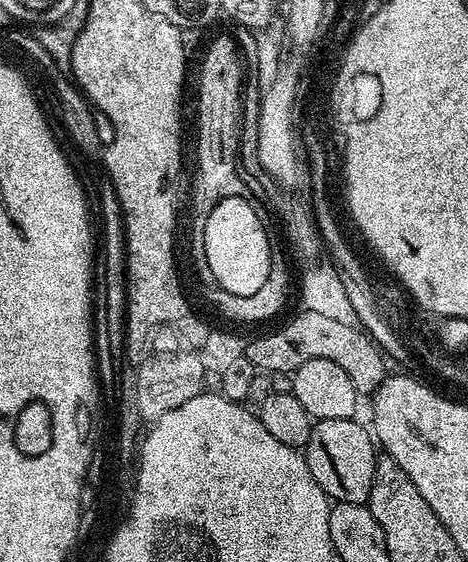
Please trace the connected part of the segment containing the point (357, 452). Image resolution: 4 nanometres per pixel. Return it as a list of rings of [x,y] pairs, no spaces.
[[[350,417],[315,421],[305,446],[309,471],[332,502],[344,501],[361,505],[371,496],[371,488],[375,482],[377,445],[368,426],[366,429],[357,422],[358,420]]]

